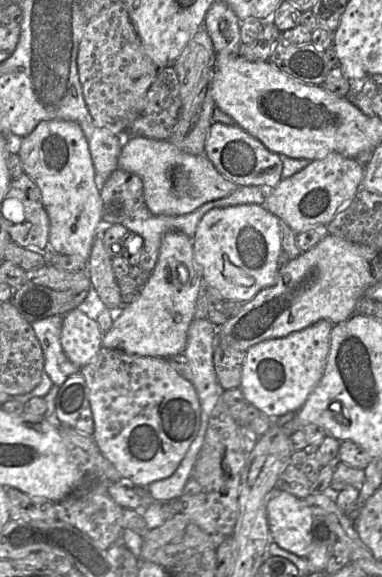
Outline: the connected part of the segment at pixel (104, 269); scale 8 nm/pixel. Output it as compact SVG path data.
M99 224L93 241L90 257L87 261L87 272L98 297L107 308L123 308L125 304L121 298L121 290L112 268L112 257L104 244L104 233L111 224Z

